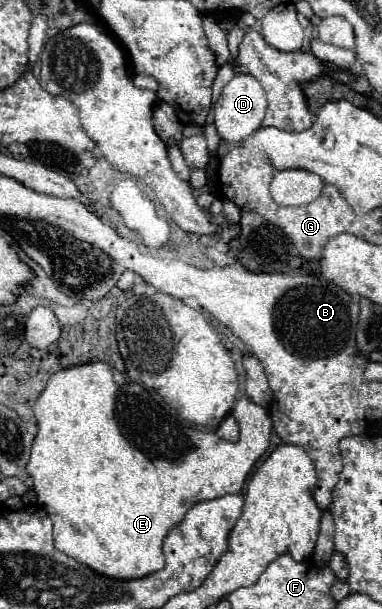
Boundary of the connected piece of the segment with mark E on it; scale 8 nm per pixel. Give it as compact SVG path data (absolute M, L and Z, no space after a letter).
M92 360L86 364L74 364L70 368L64 368L56 374L50 376L44 392L38 396L36 404L34 404L34 416L38 420L38 434L32 442L32 454L28 460L28 474L34 482L34 492L38 496L38 504L46 510L48 506L48 516L54 522L54 546L68 554L70 558L84 562L86 566L90 566L92 570L110 576L110 578L144 578L150 572L158 572L164 568L164 554L162 554L162 542L166 538L166 534L182 522L184 514L188 512L188 508L192 504L196 504L198 500L210 500L210 498L220 498L224 494L240 494L242 486L246 482L246 476L250 472L250 468L256 464L256 460L266 452L268 442L270 442L270 432L272 432L272 420L266 408L254 404L248 396L242 396L236 406L232 416L238 422L240 428L240 440L238 442L226 442L222 440L216 432L204 432L204 430L196 430L186 426L184 422L176 422L176 420L166 420L166 408L150 394L150 390L146 390L144 386L140 386L138 382L126 382L122 386L118 386L112 378L112 368L108 362L102 360Z

